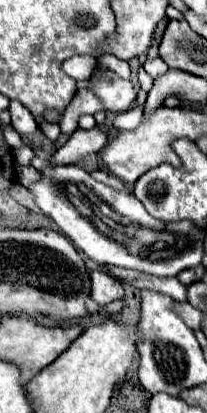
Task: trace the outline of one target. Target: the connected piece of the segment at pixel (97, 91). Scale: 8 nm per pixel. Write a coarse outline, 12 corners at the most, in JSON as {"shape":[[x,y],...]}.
{"shape":[[96,63],[88,91],[112,113],[136,101],[132,83]]}

